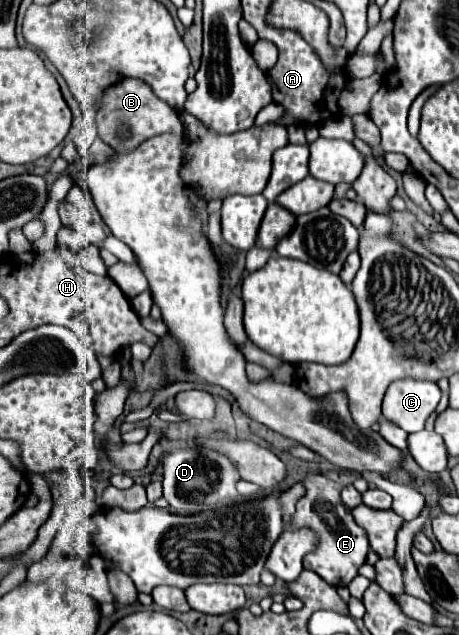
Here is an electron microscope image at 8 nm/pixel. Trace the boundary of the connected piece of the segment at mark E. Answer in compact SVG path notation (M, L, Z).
M308 474L304 486L306 494L298 500L296 512L286 528L292 530L294 526L310 526L310 530L318 534L318 546L306 554L304 568L318 572L320 578L324 578L328 584L346 586L358 574L358 568L366 562L366 554L370 550L366 532L354 522L350 510L346 510L342 504L340 490L332 480L324 478L322 474Z

